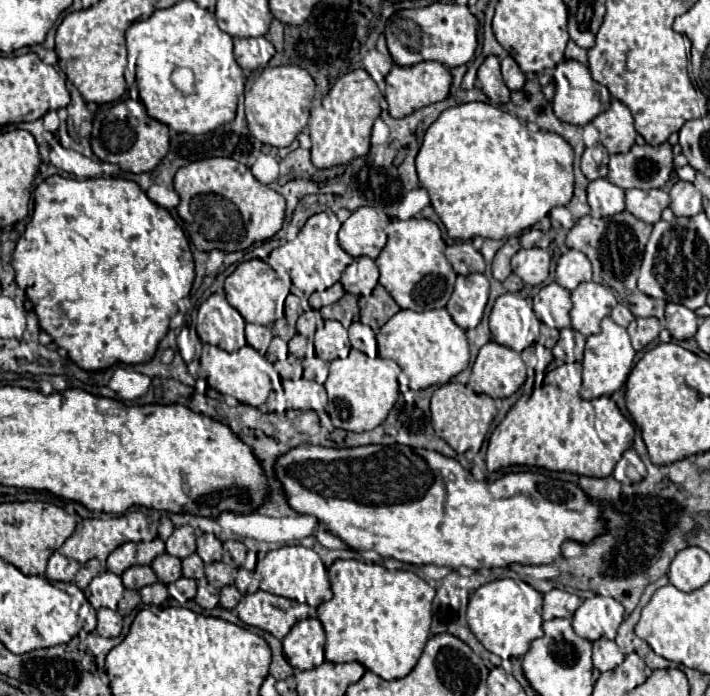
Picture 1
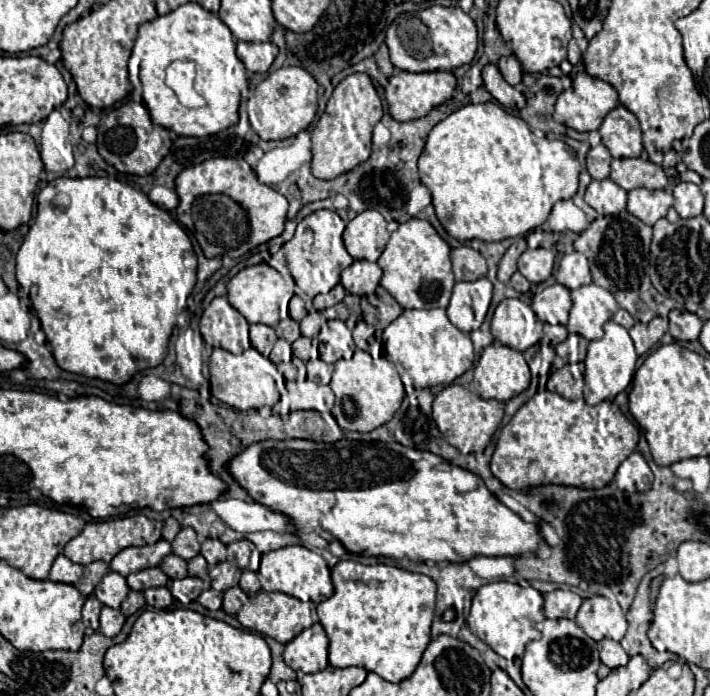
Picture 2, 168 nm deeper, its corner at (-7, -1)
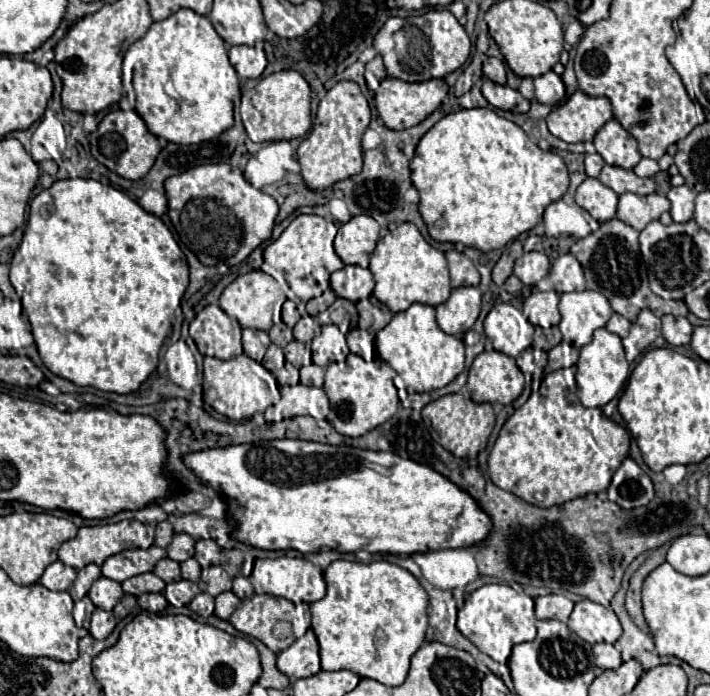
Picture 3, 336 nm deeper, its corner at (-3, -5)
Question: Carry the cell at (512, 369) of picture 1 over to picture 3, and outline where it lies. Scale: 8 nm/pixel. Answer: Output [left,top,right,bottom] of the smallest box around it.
[467,349,523,405]

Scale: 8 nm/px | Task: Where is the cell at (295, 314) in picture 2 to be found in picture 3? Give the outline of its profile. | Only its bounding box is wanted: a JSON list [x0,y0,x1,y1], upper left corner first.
[282,299,306,328]

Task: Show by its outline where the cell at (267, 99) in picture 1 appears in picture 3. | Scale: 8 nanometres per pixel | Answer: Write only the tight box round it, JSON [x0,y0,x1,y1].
[241,71,311,143]

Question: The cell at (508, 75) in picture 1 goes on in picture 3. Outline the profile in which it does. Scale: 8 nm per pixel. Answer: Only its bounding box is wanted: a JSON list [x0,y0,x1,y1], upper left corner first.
[483,57,507,85]

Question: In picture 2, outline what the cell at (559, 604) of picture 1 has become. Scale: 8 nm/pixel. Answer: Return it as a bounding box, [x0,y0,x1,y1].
[545,589,581,619]

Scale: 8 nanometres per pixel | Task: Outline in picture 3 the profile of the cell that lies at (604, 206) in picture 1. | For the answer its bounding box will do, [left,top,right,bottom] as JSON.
[575,177,619,221]

